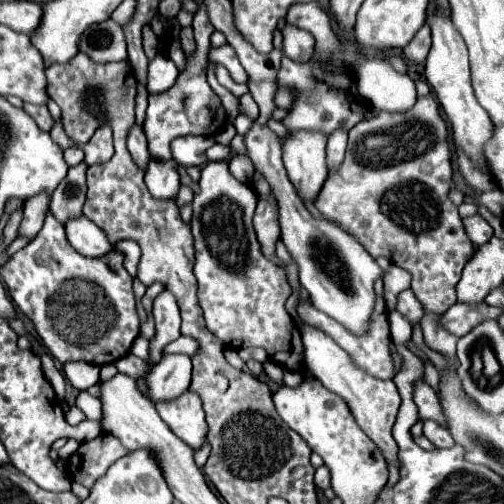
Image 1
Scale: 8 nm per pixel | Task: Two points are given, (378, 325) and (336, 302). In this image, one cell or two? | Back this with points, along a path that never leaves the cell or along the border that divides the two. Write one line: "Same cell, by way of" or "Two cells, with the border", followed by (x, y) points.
Two cells, with the border (309, 300), (316, 309), (333, 317), (352, 333), (362, 334), (367, 329), (376, 296)

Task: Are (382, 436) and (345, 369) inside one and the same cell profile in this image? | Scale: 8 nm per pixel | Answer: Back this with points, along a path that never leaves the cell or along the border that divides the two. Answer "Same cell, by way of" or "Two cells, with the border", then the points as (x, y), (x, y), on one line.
Same cell, by way of (375, 424)

